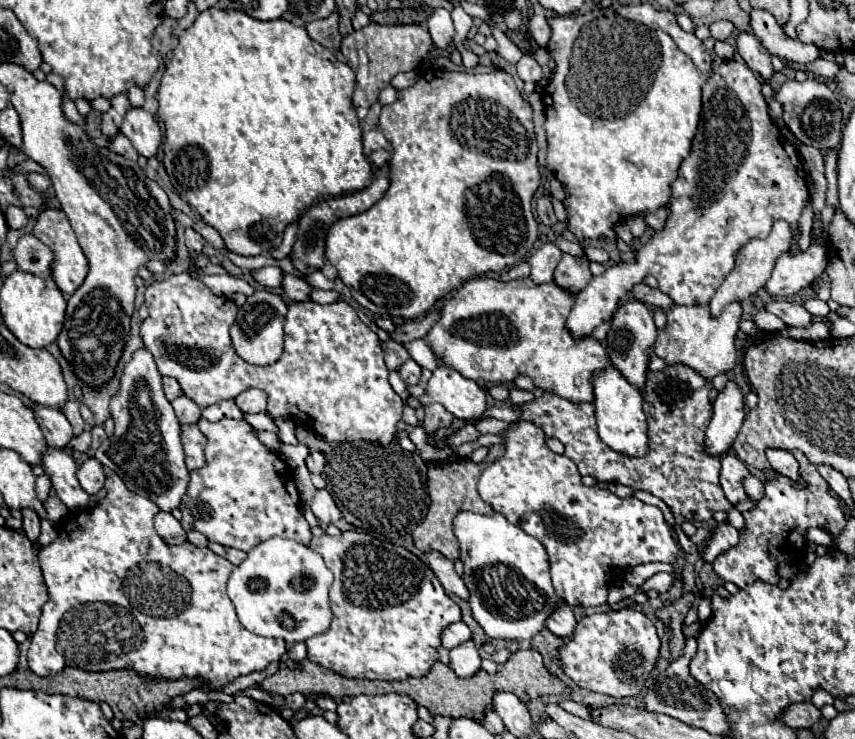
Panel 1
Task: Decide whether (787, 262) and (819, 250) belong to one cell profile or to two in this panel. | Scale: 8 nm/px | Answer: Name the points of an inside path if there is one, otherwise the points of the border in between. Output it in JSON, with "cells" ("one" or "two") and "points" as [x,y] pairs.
{"cells":"one","points":[[813,263]]}

